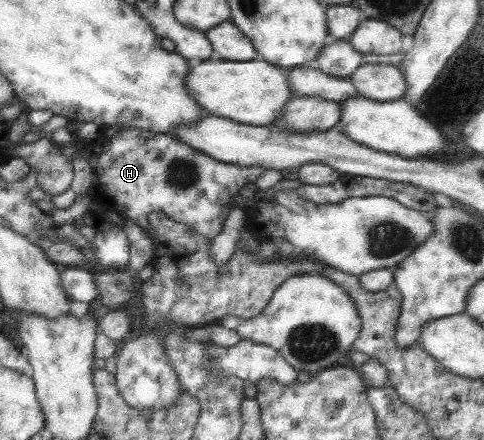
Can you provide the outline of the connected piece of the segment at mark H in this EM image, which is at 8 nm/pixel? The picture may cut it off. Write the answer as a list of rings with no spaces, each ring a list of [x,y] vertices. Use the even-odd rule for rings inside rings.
[[[123,127],[115,136],[108,138],[101,133],[89,143],[89,149],[95,153],[91,160],[90,194],[95,202],[107,207],[125,219],[131,219],[146,231],[149,229],[150,213],[163,213],[167,218],[184,224],[191,232],[203,238],[215,238],[224,225],[234,198],[242,186],[254,183],[266,170],[265,167],[240,167],[215,160],[203,152],[179,141],[173,134],[152,133],[141,128]]]

